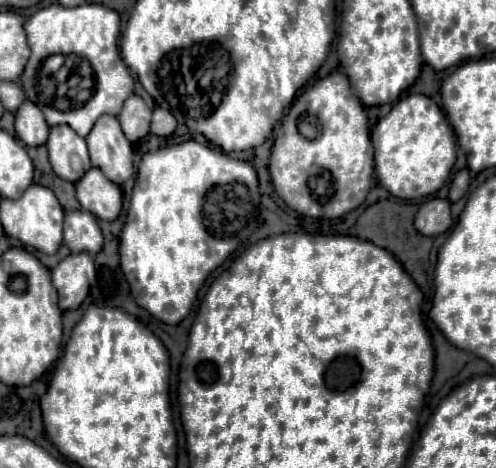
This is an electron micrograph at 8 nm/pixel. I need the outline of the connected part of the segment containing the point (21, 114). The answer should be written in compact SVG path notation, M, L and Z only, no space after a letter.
M25 100L23 106L19 106L15 114L15 132L17 138L27 146L41 146L47 142L49 126L43 118L43 112L33 102Z

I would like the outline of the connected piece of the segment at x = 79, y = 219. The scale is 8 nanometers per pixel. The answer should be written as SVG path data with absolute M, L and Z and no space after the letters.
M85 210L67 212L63 242L71 252L87 252L91 256L99 254L103 248L103 236L97 218Z

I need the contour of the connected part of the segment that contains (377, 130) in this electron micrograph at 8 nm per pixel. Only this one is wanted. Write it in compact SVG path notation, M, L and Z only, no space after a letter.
M423 94L403 96L372 128L375 172L381 186L403 200L435 194L455 164L455 136L441 108Z

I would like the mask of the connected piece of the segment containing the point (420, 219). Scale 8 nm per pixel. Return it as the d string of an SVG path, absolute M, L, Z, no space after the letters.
M441 198L427 200L415 216L415 228L425 236L443 234L451 226L451 222L451 204L449 200Z

